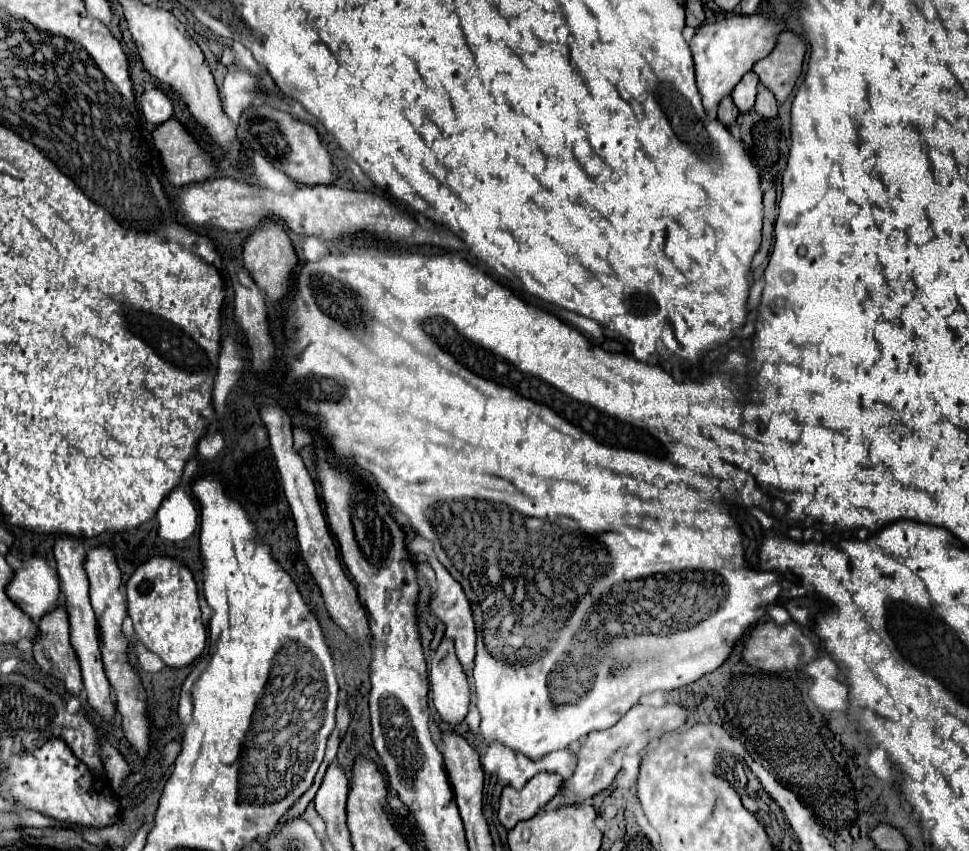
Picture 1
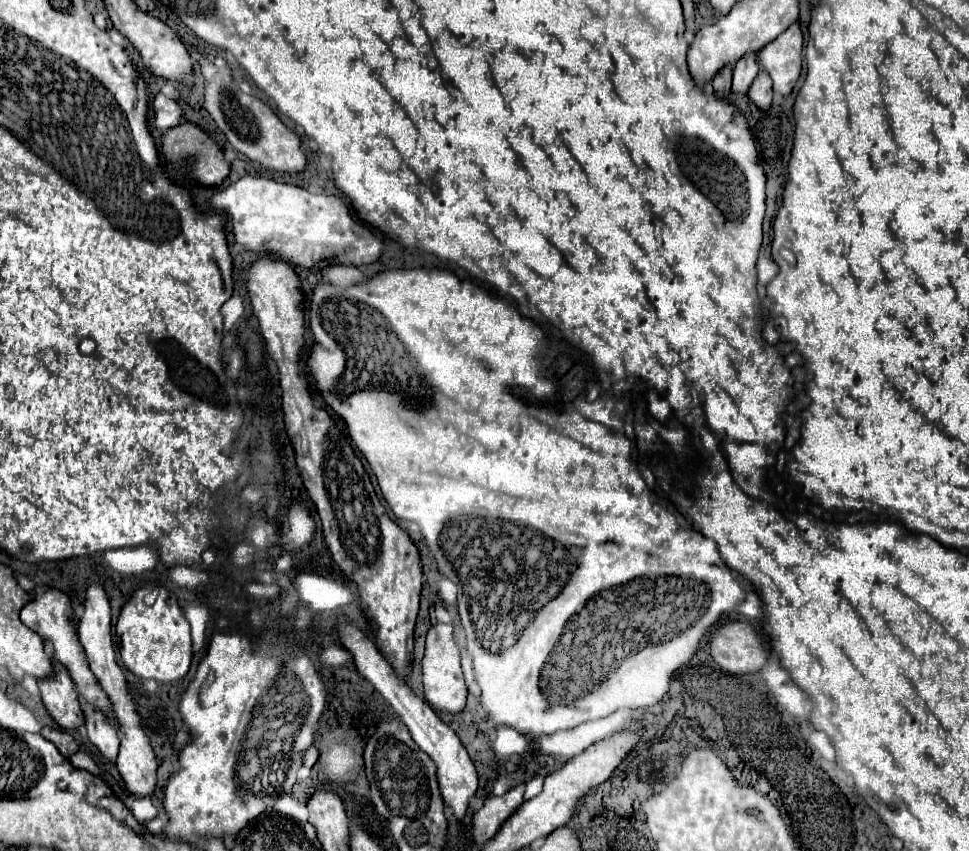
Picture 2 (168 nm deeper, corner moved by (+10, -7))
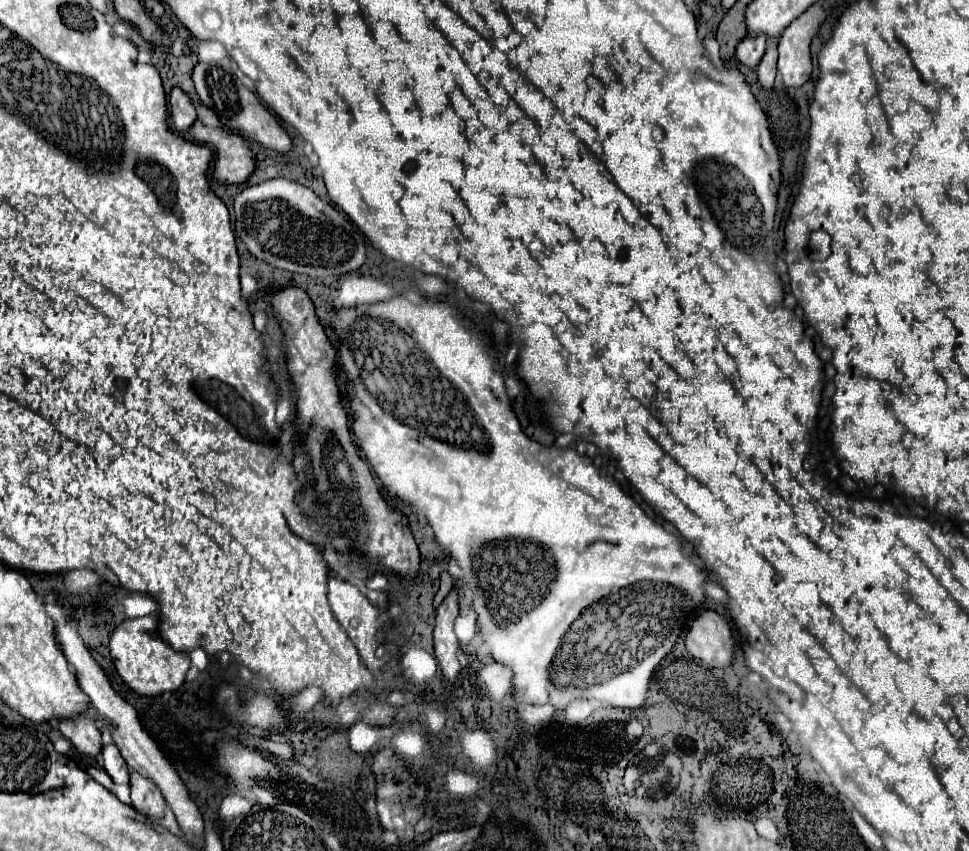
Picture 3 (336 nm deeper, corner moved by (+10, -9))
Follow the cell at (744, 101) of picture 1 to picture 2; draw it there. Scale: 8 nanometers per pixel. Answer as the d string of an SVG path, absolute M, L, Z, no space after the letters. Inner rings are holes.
M758 52L756 54L744 54L740 62L734 66L734 80L732 80L732 90L736 94L746 94L754 78L758 76L760 66L758 66Z

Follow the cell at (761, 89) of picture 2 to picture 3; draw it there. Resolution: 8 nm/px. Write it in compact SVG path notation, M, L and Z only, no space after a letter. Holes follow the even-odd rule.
M772 38L768 42L768 48L766 48L766 54L762 58L762 62L758 64L758 82L764 90L770 90L774 86L774 78L776 78L776 38Z

